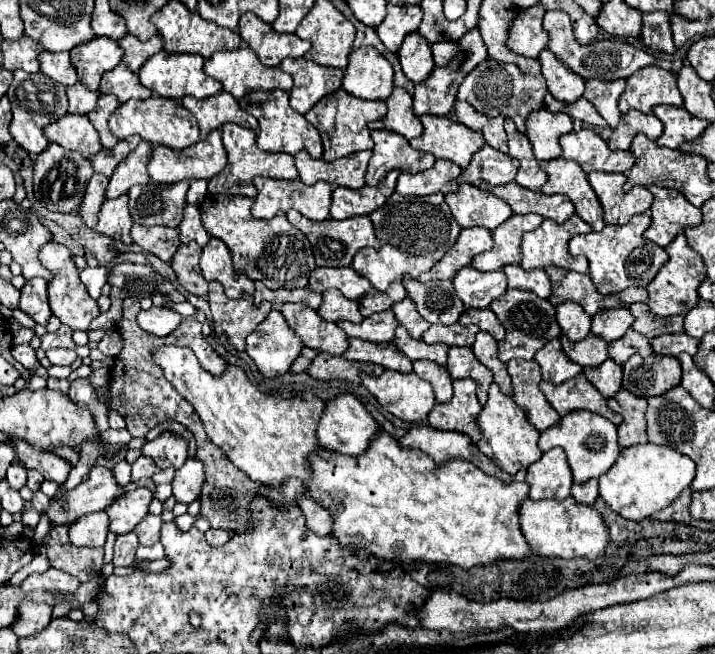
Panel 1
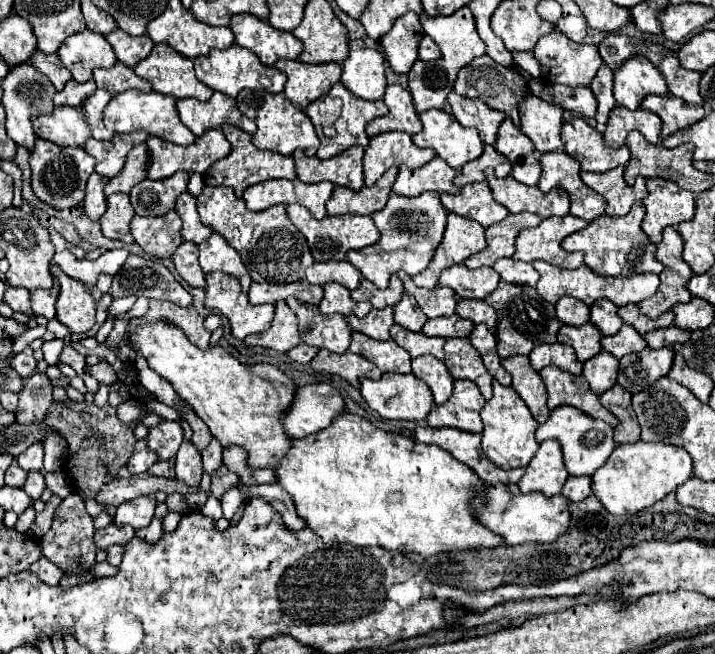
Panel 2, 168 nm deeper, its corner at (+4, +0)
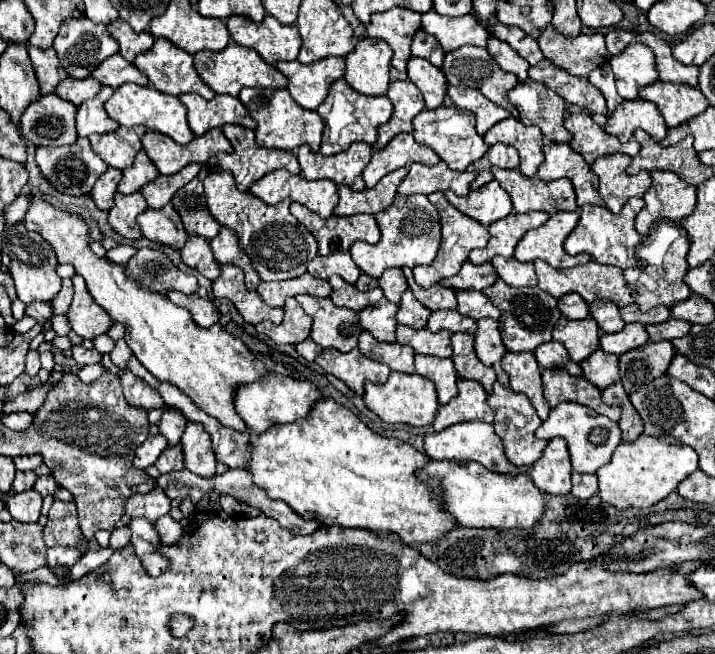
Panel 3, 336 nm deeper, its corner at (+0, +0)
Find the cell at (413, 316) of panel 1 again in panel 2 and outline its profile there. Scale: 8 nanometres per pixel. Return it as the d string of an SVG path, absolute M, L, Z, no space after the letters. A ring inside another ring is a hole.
M407 293L393 307L393 311L395 311L395 323L405 327L405 329L409 329L409 331L421 331L421 327L427 321L427 315L419 309L417 301Z

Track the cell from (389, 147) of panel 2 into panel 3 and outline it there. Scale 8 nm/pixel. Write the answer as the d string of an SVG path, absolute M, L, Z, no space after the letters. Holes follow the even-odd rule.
M401 133L393 137L385 149L379 149L373 153L371 163L363 171L363 179L367 187L375 187L383 175L411 165L411 163L423 163L423 165L437 165L441 159L439 155L425 145L419 145L411 133Z

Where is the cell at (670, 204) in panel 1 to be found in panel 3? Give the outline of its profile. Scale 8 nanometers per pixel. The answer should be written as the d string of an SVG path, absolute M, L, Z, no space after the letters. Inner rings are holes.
M651 171L651 177L653 183L643 195L645 207L635 219L635 229L641 237L649 233L649 227L653 227L657 219L679 221L691 215L697 199L697 189L683 183L673 171Z

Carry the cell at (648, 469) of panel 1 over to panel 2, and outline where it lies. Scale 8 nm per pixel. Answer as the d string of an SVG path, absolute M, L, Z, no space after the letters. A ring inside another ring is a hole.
M667 443L617 445L605 467L593 475L593 493L611 515L635 515L673 493L693 477L693 459L685 449Z

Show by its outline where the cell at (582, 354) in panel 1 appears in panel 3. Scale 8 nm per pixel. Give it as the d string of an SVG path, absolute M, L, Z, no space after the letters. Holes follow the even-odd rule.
M561 317L553 329L553 339L565 345L575 363L581 363L595 349L599 349L599 327L591 317L581 321L569 321Z

